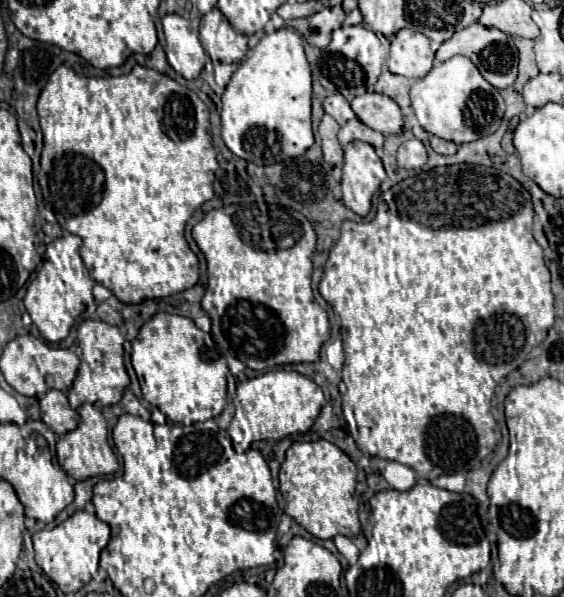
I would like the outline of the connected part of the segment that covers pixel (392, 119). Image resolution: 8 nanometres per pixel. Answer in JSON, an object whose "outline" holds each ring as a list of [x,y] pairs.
{"outline":[[[368,92],[356,96],[350,102],[350,106],[354,114],[372,130],[378,130],[382,134],[398,134],[404,128],[404,120],[398,104],[384,94]]]}

